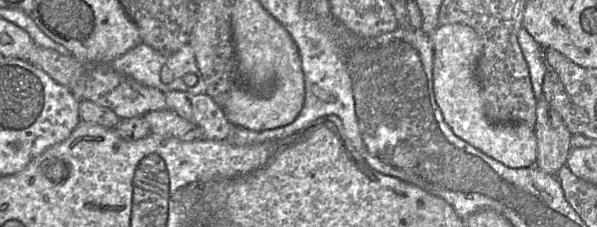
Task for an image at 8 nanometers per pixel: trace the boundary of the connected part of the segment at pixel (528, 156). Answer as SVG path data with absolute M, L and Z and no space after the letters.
M464 24L439 26L430 36L434 46L433 92L443 118L453 133L487 156L510 168L535 165L537 141L534 128L524 123L491 122L484 111L477 63L482 41L475 30Z

